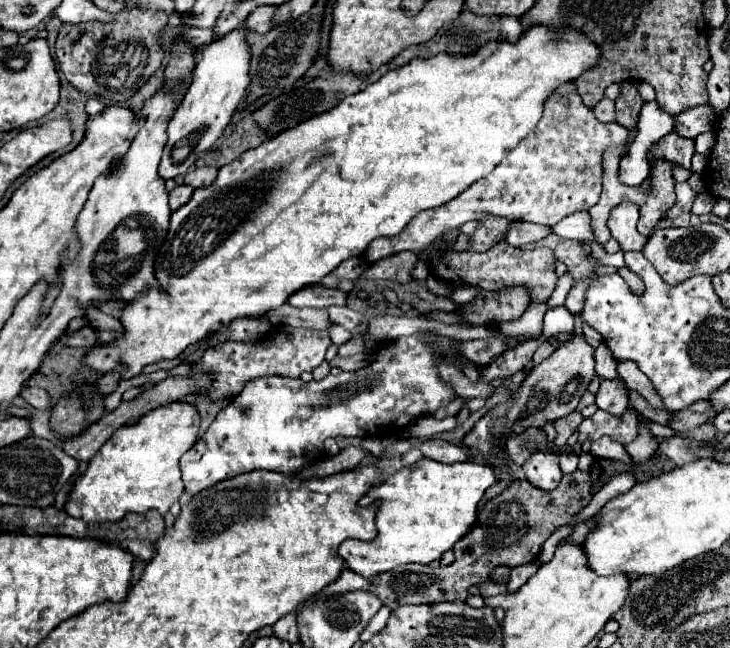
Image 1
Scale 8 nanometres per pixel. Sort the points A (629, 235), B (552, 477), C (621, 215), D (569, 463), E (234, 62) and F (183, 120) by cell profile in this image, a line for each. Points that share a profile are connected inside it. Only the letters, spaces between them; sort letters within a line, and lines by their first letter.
A C
B
D
E F

